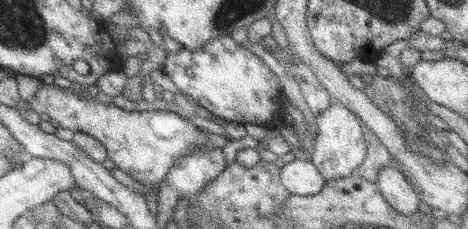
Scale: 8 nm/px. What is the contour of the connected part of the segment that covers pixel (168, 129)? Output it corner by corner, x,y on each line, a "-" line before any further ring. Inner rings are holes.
57,85
40,87
38,93
27,101
29,111
37,113
42,121
56,128
94,136
105,148
115,165
144,187
158,186
166,173
176,165
176,158
210,142
200,140
201,130
176,113
153,110
144,106
139,111
124,111
114,104
100,103
94,99
79,98
74,91
64,90

